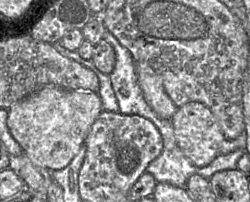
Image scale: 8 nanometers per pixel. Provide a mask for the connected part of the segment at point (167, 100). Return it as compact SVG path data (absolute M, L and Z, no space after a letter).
M145 62L136 63L136 72L139 85L148 104L158 116L171 120L179 107L166 93L161 76Z

